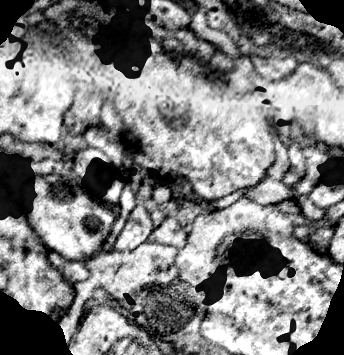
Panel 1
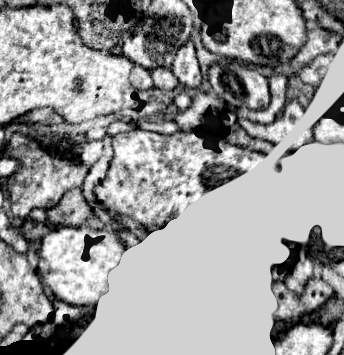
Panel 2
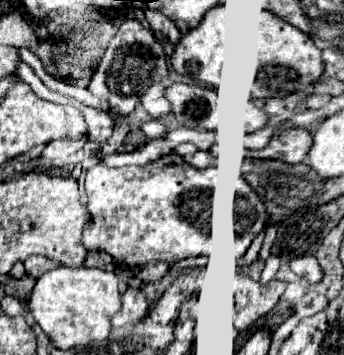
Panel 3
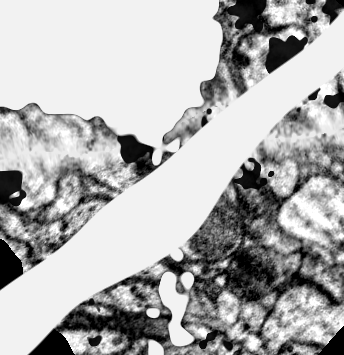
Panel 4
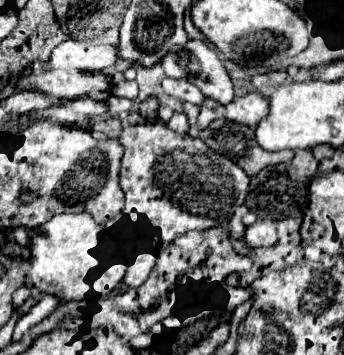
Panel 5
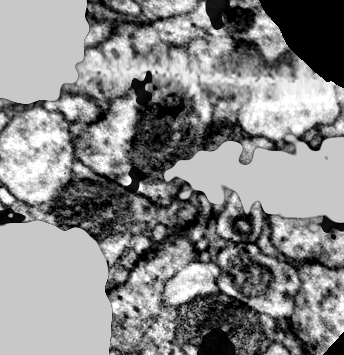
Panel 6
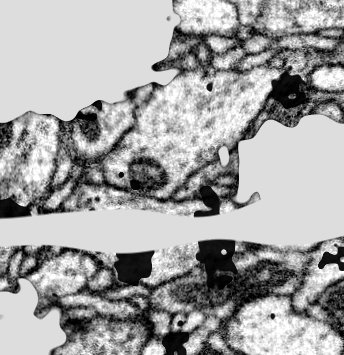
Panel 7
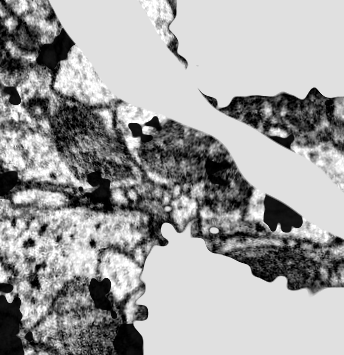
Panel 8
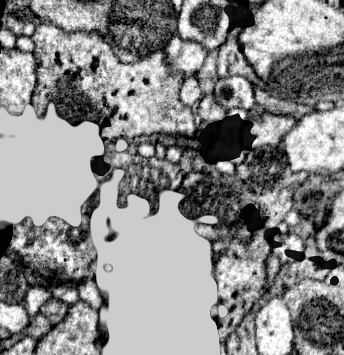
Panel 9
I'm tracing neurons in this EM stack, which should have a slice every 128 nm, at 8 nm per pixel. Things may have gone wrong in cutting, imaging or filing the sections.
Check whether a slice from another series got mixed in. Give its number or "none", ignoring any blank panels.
7

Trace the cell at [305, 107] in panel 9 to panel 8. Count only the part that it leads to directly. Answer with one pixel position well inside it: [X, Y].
[235, 243]

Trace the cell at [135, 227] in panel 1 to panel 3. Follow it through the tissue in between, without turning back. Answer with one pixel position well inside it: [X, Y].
[158, 107]

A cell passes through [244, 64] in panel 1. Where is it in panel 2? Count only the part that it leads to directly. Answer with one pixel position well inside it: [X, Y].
[81, 267]

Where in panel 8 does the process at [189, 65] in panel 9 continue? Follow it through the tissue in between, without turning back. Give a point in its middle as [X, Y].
[122, 275]

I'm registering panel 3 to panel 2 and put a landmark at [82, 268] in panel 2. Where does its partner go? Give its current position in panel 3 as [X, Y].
[63, 309]

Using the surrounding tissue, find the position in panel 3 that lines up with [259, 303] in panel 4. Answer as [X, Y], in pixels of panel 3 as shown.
[326, 245]

